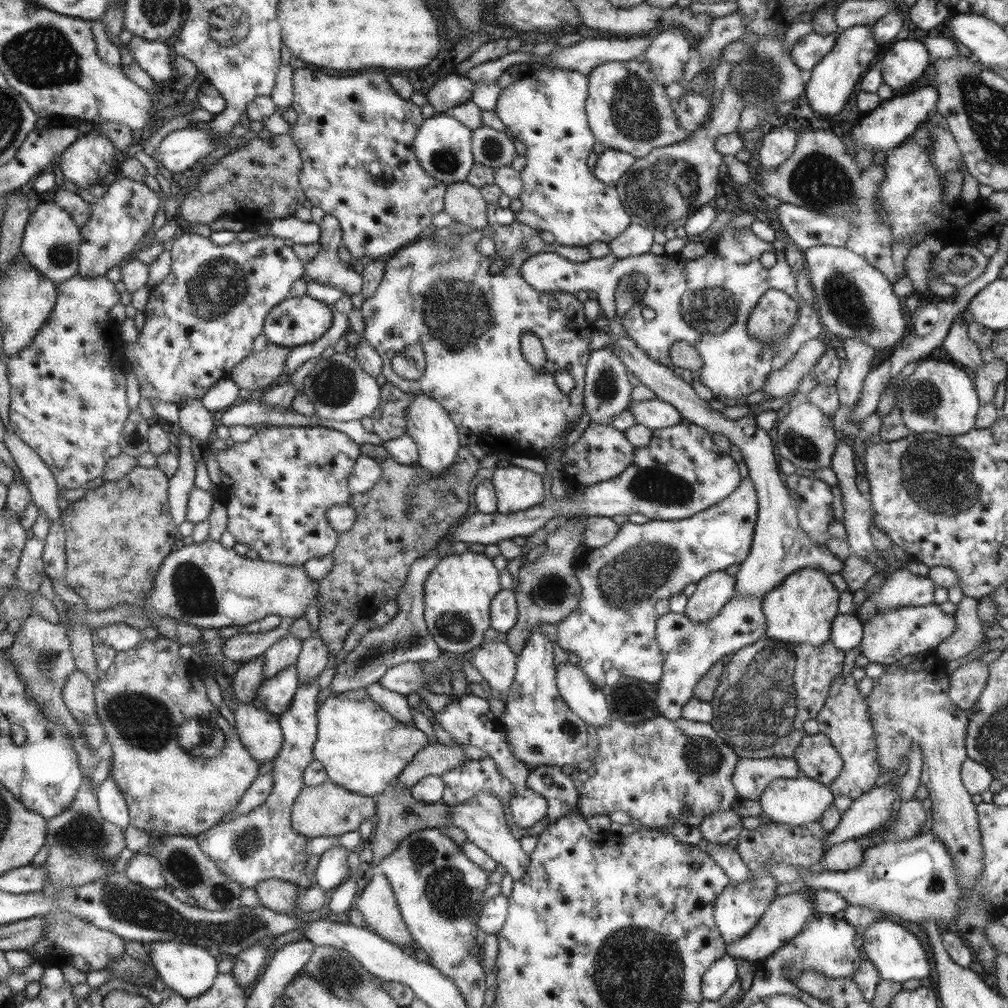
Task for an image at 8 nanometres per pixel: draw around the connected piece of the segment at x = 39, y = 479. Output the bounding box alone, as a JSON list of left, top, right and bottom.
[5,427,62,522]

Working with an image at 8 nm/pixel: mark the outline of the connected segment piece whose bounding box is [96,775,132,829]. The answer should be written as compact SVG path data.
M109 775L97 787L96 795L98 796L99 810L102 815L113 824L125 829L132 824L130 810L115 779Z

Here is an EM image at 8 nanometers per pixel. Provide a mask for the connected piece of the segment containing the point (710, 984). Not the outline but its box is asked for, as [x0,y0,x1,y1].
[702,954,737,1002]

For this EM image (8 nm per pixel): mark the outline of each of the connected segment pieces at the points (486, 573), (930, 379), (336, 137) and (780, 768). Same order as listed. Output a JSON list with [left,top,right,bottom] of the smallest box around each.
[[423,550,499,655],[896,356,980,437],[289,69,445,261],[730,758,801,802]]

